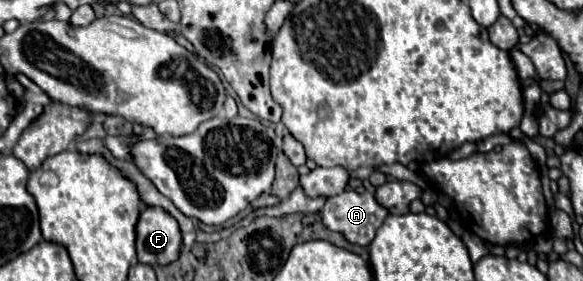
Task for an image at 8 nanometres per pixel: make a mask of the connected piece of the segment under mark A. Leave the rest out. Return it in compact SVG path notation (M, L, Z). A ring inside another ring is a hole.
M344 191L328 197L320 215L328 229L344 233L350 243L370 245L376 229L388 217L388 209L378 203L374 193Z

